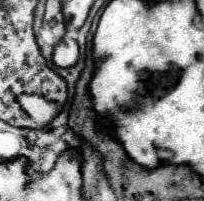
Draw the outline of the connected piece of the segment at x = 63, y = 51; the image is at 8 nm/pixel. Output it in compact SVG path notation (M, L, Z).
M63 37L53 51L53 63L57 67L73 67L79 59L79 45L71 37Z

